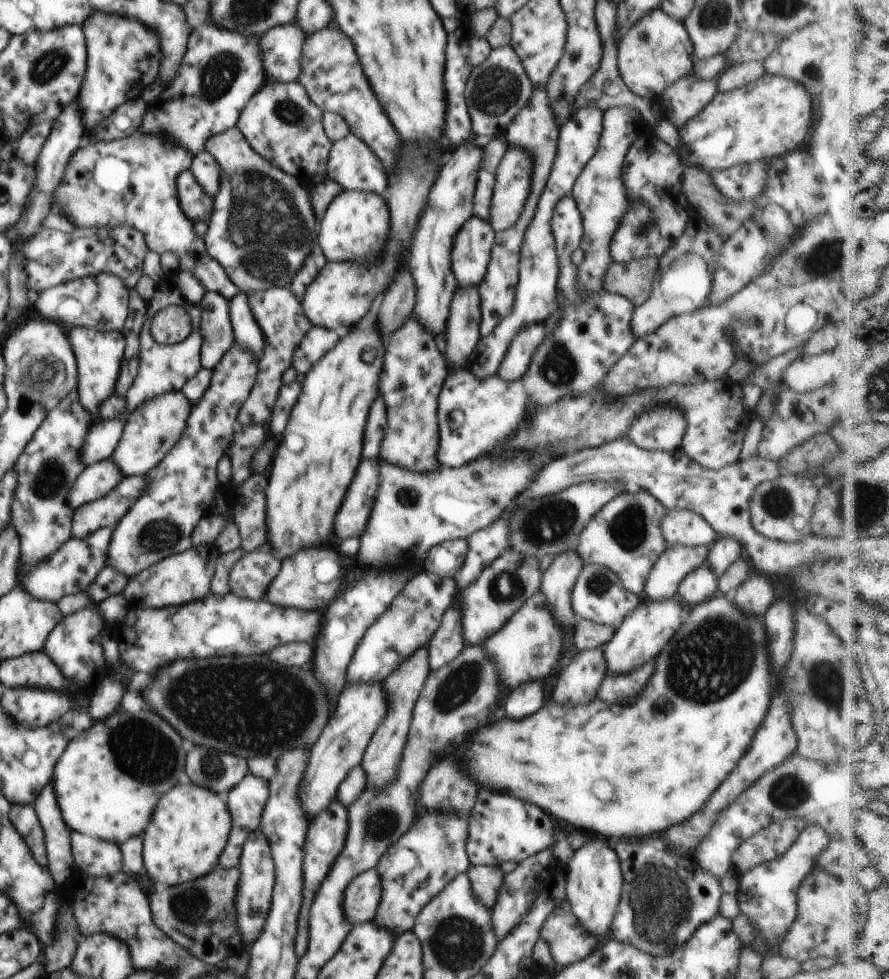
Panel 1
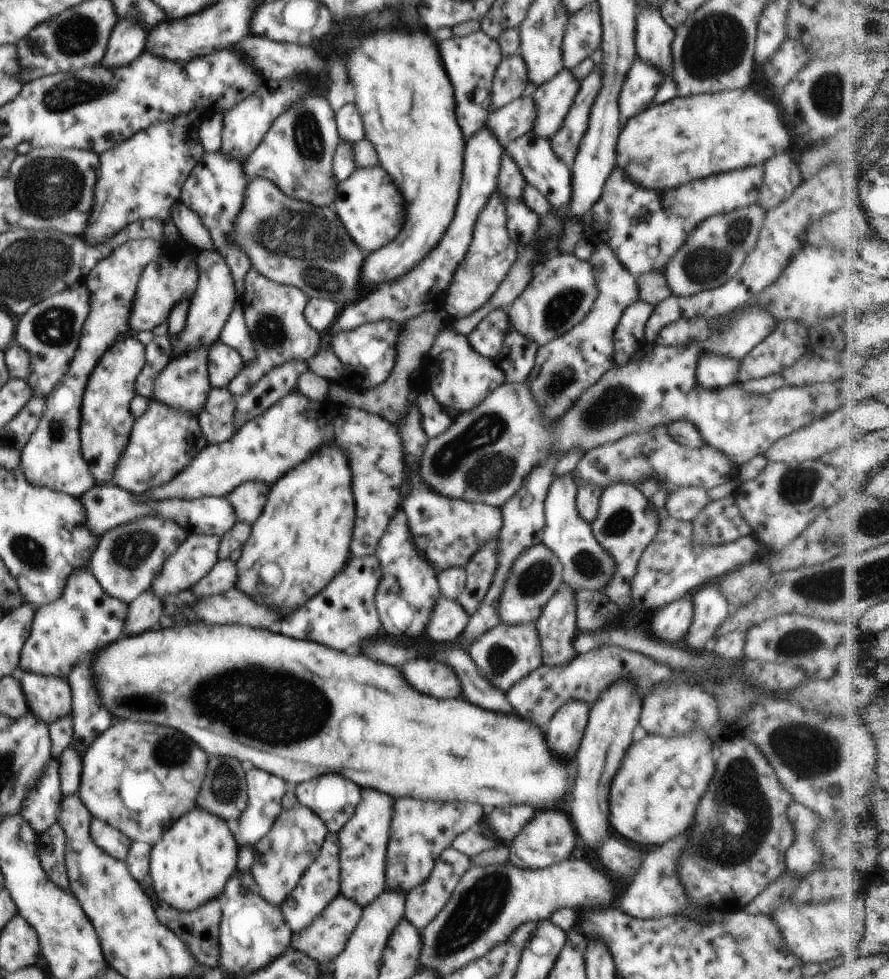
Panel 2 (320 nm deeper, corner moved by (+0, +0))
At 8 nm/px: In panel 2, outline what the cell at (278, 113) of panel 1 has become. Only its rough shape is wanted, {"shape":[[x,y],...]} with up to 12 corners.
{"shape":[[314,92],[243,164],[314,206],[335,201],[335,112]]}

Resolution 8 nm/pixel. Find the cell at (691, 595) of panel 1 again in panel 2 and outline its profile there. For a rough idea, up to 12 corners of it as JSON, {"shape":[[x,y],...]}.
{"shape":[[690,597],[654,614],[658,640],[682,644],[693,617]]}

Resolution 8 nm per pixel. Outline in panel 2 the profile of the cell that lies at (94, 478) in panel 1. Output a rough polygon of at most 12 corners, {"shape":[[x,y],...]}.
{"shape":[[152,398],[111,482],[144,495],[206,444],[198,416]]}

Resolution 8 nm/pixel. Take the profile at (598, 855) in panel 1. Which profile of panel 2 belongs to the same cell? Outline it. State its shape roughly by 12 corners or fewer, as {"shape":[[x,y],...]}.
{"shape":[[628,680],[590,710],[570,820],[600,846],[610,780],[632,744],[640,698]]}

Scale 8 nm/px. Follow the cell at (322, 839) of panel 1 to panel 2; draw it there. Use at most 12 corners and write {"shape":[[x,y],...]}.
{"shape":[[328,833],[281,904],[292,935],[338,897],[340,845]]}

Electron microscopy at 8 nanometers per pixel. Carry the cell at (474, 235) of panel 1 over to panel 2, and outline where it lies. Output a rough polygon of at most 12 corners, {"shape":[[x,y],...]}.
{"shape":[[484,125],[466,144],[456,216],[410,274],[333,324],[404,322],[445,308],[505,147]]}

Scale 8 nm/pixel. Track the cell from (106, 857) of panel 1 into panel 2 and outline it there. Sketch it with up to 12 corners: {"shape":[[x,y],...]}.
{"shape":[[96,817],[90,832],[94,842],[119,861],[131,846],[123,832]]}

